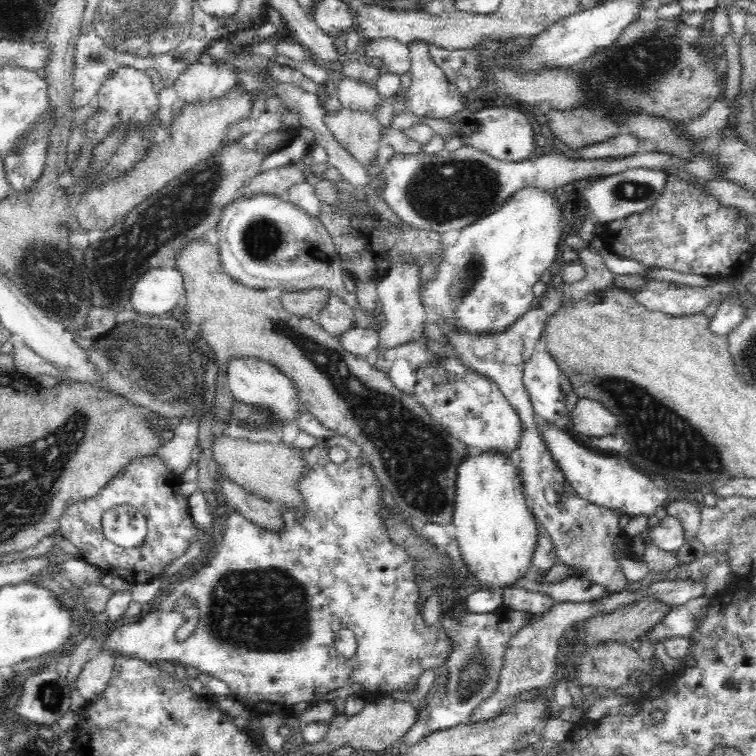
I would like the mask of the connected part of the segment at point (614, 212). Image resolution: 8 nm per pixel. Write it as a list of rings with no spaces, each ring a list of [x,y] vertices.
[[[634,168],[610,176],[597,177],[589,185],[579,184],[576,197],[584,200],[587,216],[604,225],[619,218],[628,218],[631,214],[642,212],[654,205],[666,189],[667,176],[666,171]]]

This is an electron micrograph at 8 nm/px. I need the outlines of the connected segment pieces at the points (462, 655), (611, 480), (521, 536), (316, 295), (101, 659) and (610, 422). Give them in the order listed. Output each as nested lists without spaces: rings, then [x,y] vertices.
[[[504,606],[484,614],[466,610],[459,614],[459,620],[441,615],[438,620],[440,630],[447,635],[451,645],[446,664],[448,676],[442,686],[431,694],[425,710],[417,716],[410,730],[392,748],[402,754],[435,730],[449,729],[468,722],[472,712],[477,710],[490,694],[496,692],[510,638],[514,638],[532,618],[530,613],[514,611]]]
[[[539,421],[538,430],[541,430],[541,438],[544,440],[546,450],[552,454],[553,461],[583,500],[622,512],[629,517],[640,514],[654,516],[658,508],[665,508],[668,504],[670,492],[656,486],[648,476],[636,472],[626,458],[608,458],[587,450],[574,442],[568,433],[560,430],[554,423]]]
[[[494,453],[470,456],[459,466],[451,530],[466,567],[488,588],[506,588],[528,575],[538,523],[528,508],[520,468],[513,457]]]
[[[328,287],[310,288],[304,291],[284,290],[279,297],[283,307],[290,313],[300,317],[310,317],[319,320],[320,310],[328,306],[328,298],[332,298],[332,292]]]
[[[100,652],[83,665],[75,681],[75,688],[86,702],[94,701],[106,688],[113,670],[114,656],[112,653]]]
[[[579,398],[572,411],[573,430],[580,435],[602,438],[617,431],[616,415],[595,400]]]

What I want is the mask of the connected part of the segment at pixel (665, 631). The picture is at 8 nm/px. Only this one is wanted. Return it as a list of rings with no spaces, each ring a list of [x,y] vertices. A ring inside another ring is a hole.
[[[702,594],[688,600],[686,604],[671,607],[666,617],[654,625],[646,635],[639,637],[638,656],[645,660],[653,658],[655,644],[661,643],[664,638],[676,636],[688,639],[694,631],[697,631],[709,602],[710,598]]]

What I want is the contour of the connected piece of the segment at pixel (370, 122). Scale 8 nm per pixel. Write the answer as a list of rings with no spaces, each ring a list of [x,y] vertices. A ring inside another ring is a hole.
[[[344,109],[337,113],[326,112],[323,121],[349,156],[356,160],[356,164],[366,169],[374,168],[377,150],[383,144],[380,141],[383,128],[375,115],[354,114]]]

